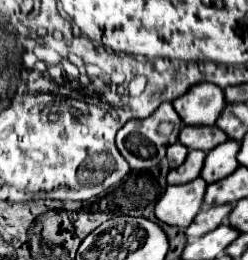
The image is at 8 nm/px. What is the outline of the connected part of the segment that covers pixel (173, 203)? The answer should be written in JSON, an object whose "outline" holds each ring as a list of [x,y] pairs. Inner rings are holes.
{"outline":[[[201,177],[189,181],[187,185],[169,185],[155,205],[157,219],[185,229],[203,205],[205,187],[207,183]]]}

